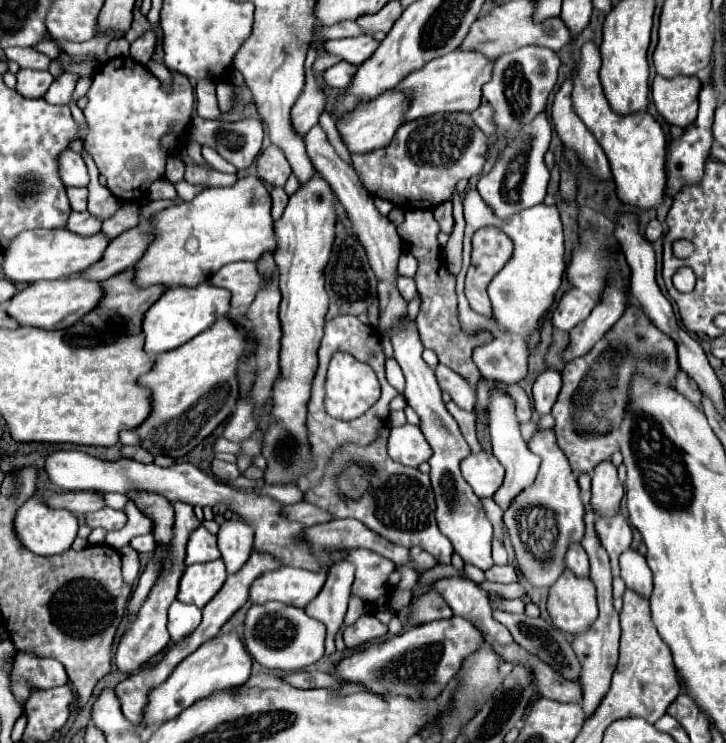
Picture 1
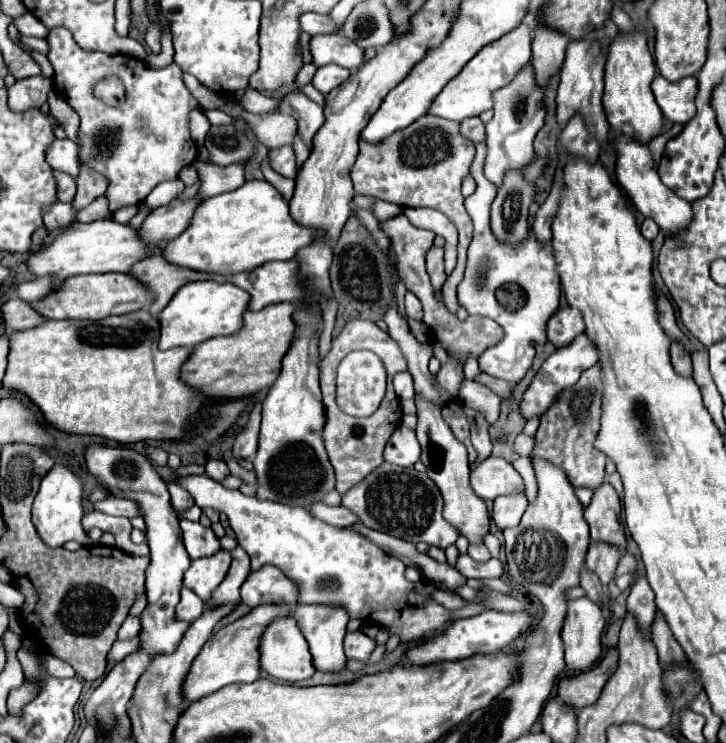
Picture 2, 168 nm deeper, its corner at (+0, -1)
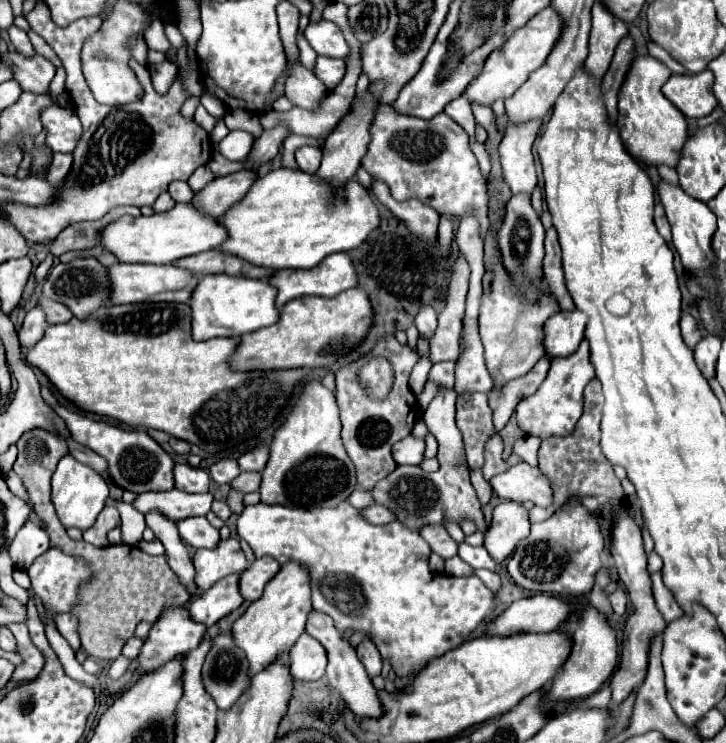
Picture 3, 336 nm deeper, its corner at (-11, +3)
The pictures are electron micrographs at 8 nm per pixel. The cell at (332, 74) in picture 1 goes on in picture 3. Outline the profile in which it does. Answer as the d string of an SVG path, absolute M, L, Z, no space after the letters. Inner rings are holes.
M318 57L316 59L316 69L314 75L328 87L328 91L332 91L346 73L346 63L342 59L330 59L330 57Z

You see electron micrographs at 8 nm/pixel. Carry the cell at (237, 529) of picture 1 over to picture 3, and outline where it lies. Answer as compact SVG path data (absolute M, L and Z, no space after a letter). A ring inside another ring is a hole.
M242 573L228 575L226 579L220 579L214 587L204 591L196 599L196 603L190 605L192 619L210 627L224 615L238 609L244 603L244 597L240 595L240 575Z

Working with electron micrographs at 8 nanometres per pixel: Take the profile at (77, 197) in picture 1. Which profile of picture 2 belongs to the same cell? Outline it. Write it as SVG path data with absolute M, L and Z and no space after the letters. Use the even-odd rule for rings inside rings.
M53 171L57 183L57 201L71 203L75 197L75 179L63 171Z

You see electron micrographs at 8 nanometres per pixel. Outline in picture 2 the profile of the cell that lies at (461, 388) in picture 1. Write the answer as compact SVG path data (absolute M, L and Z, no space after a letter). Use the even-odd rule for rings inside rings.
M465 379L459 389L459 401L465 407L471 407L477 413L481 413L489 425L493 425L499 417L501 397L481 383L473 383L471 379Z

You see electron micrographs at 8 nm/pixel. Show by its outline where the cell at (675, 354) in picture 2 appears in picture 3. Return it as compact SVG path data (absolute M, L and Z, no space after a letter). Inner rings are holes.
M684 313L682 319L680 319L680 329L682 329L682 339L684 339L684 343L686 343L690 349L694 349L696 343L702 339L696 321L694 321L690 315Z

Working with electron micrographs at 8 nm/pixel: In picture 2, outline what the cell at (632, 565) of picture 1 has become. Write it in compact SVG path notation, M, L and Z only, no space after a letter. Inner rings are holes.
M639 577L631 585L631 593L627 597L627 611L635 617L641 631L651 627L655 617L655 593L645 577Z

